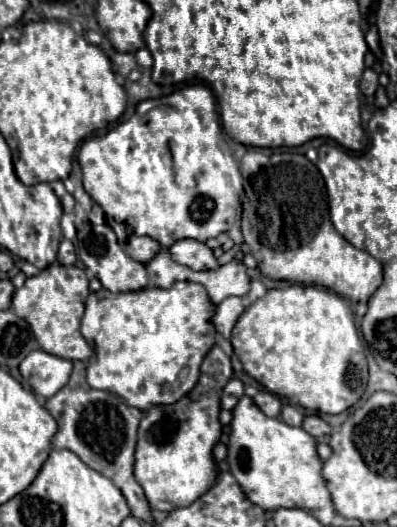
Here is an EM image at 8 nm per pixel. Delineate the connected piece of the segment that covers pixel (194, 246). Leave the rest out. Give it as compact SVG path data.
M183 239L183 241L175 241L175 245L169 247L173 259L179 265L185 265L193 271L203 271L203 269L217 269L219 263L213 257L213 251L195 239Z

